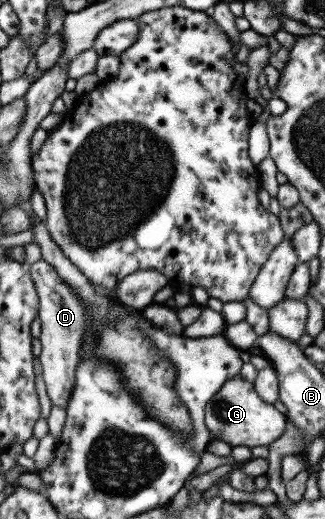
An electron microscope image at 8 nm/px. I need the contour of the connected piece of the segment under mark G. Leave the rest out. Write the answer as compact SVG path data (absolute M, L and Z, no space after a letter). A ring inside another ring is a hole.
M239 375L228 379L204 407L204 426L208 428L213 439L227 442L231 448L234 446L268 446L277 441L286 427L284 414L276 410L270 403L264 402L253 389L250 381L245 381Z

